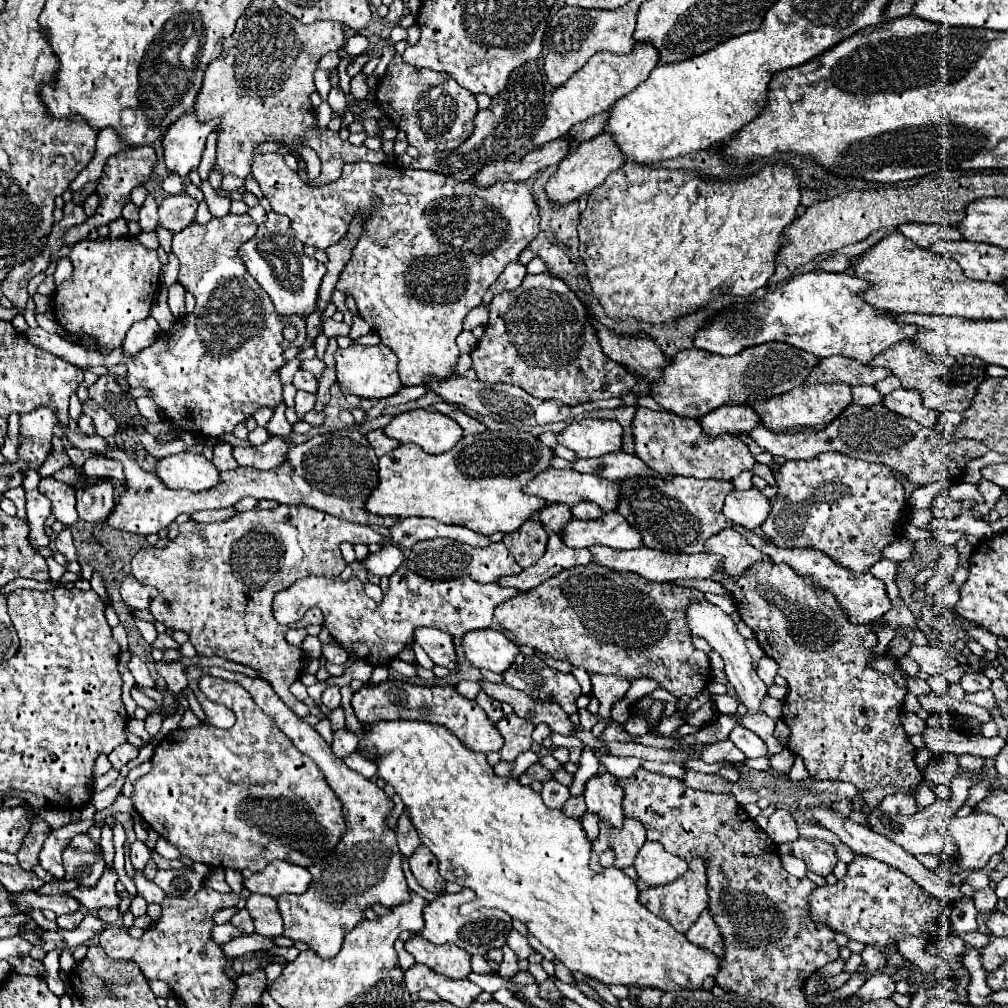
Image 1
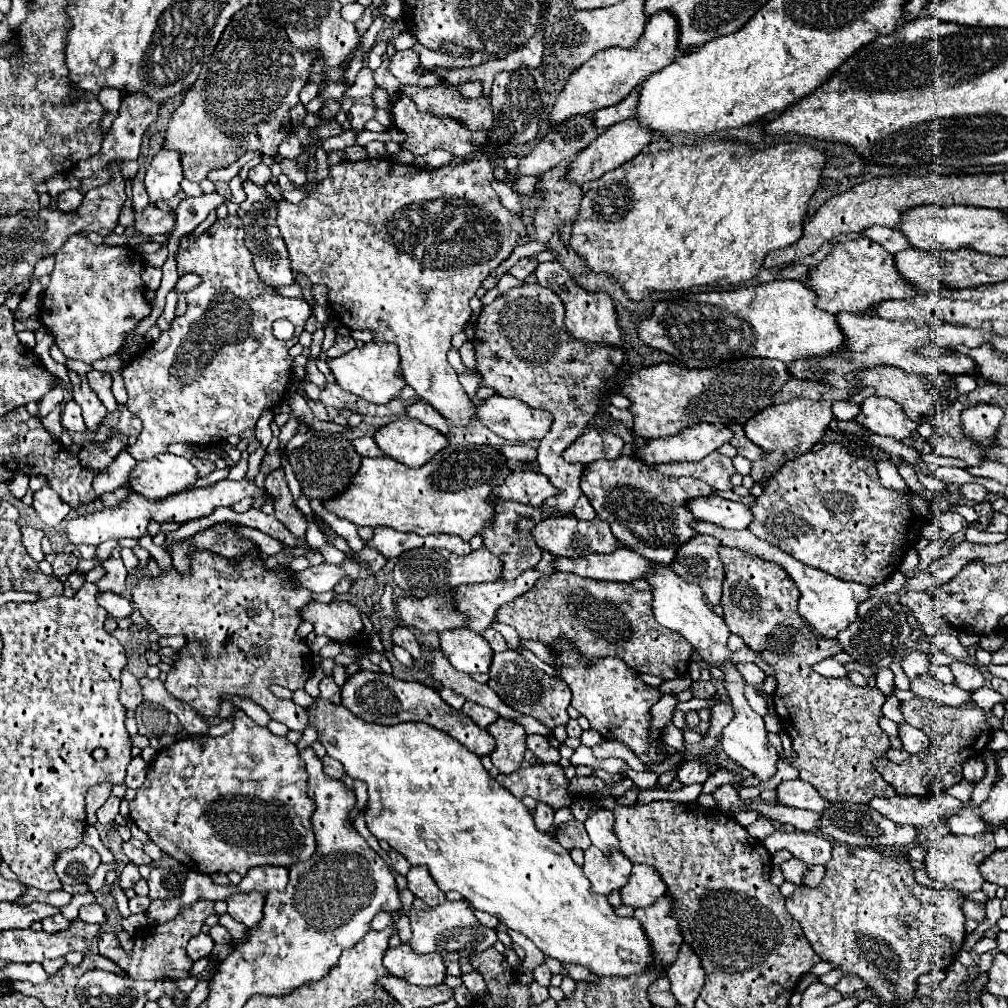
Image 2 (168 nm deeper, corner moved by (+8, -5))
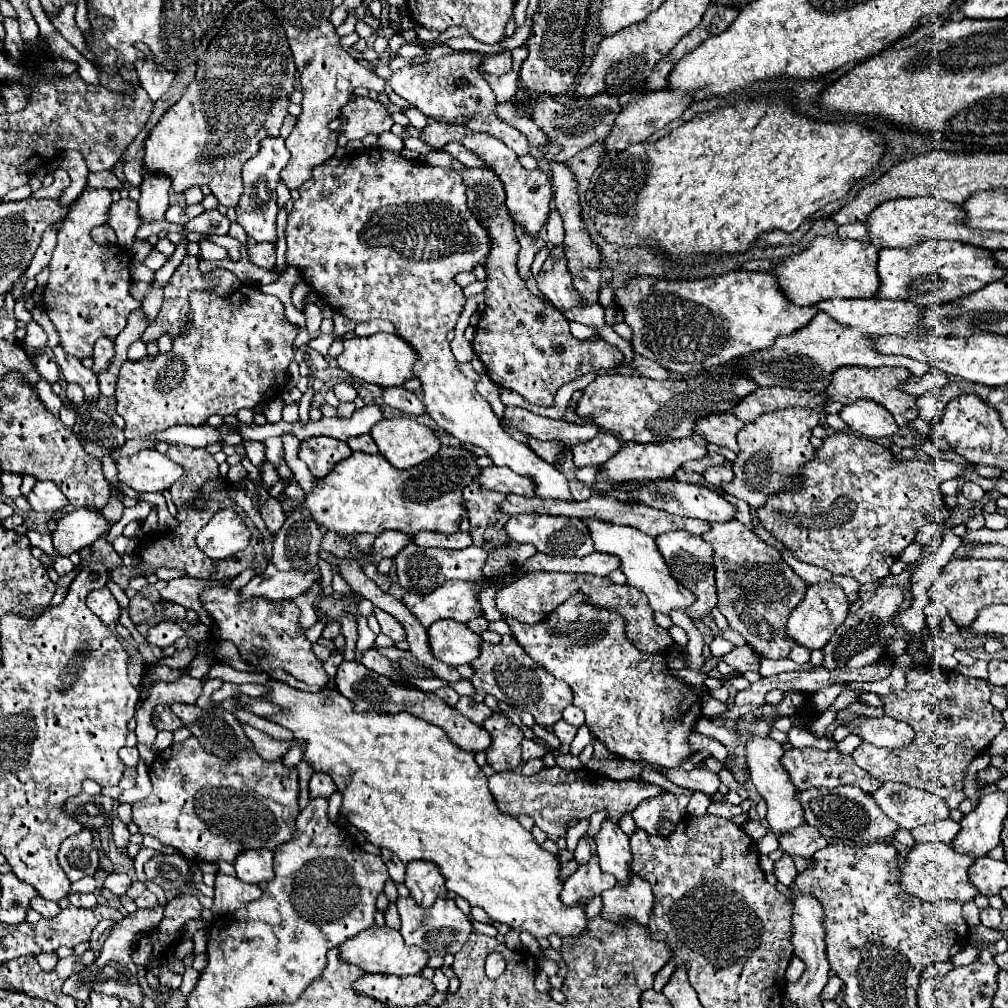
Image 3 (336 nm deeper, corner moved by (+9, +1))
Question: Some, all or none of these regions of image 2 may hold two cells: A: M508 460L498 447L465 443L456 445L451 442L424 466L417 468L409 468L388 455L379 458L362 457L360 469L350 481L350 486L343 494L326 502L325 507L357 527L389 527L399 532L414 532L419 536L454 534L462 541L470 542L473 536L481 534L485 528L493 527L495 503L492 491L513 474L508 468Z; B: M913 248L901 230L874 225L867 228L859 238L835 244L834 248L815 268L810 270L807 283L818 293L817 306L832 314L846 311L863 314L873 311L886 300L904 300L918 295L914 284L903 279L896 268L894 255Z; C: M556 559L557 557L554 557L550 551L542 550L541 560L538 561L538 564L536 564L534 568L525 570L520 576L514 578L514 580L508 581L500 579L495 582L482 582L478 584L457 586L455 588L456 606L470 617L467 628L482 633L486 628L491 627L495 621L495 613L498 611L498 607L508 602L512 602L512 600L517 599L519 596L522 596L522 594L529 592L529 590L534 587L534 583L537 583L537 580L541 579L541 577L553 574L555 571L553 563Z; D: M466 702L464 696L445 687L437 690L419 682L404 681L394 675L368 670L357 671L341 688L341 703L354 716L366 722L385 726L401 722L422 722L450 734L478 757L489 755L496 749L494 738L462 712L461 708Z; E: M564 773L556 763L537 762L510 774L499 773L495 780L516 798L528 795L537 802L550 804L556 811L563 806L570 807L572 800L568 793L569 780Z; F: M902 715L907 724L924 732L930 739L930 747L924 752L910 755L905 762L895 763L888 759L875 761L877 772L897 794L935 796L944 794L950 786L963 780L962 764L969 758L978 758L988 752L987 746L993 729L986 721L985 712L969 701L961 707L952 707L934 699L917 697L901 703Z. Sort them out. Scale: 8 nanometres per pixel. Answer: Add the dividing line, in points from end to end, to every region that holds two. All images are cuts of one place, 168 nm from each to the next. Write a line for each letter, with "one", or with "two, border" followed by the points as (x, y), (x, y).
A: one
B: two, border (862, 236), (877, 241), (893, 255)
C: one
D: two, border (439, 690), (439, 695), (449, 705), (455, 709), (461, 709)
E: one
F: one

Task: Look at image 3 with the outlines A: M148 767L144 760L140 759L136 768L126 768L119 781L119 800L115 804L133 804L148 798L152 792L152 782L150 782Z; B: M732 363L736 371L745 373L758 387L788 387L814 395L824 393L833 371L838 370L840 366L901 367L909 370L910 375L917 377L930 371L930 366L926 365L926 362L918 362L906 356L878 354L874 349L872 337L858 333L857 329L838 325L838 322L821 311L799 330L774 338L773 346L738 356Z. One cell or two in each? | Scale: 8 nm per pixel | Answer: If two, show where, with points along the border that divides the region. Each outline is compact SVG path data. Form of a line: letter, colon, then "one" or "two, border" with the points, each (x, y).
A: two, border (136, 768), (134, 786), (119, 791)
B: one

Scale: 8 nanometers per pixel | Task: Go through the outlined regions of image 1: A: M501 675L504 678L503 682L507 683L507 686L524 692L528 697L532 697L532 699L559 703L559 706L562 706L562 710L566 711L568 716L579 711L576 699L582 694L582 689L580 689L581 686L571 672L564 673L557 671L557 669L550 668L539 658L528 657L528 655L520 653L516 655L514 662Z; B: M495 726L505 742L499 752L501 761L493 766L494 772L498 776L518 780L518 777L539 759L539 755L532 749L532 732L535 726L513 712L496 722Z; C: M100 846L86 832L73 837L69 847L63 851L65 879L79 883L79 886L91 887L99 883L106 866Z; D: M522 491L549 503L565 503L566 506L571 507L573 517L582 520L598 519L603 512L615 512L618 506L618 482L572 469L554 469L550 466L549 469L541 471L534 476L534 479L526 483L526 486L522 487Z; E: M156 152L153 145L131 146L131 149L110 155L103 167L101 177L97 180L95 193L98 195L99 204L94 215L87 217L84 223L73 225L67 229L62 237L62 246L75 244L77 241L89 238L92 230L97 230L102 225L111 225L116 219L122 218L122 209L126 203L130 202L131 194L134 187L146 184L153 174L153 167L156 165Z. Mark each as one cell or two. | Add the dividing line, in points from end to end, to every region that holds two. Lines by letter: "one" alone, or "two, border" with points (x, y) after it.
A: one
B: two, border (531, 749), (522, 752), (512, 761), (501, 761)
C: two, border (69, 847), (88, 849), (100, 853)
D: two, border (571, 507), (577, 502), (592, 501), (602, 512)
E: one

